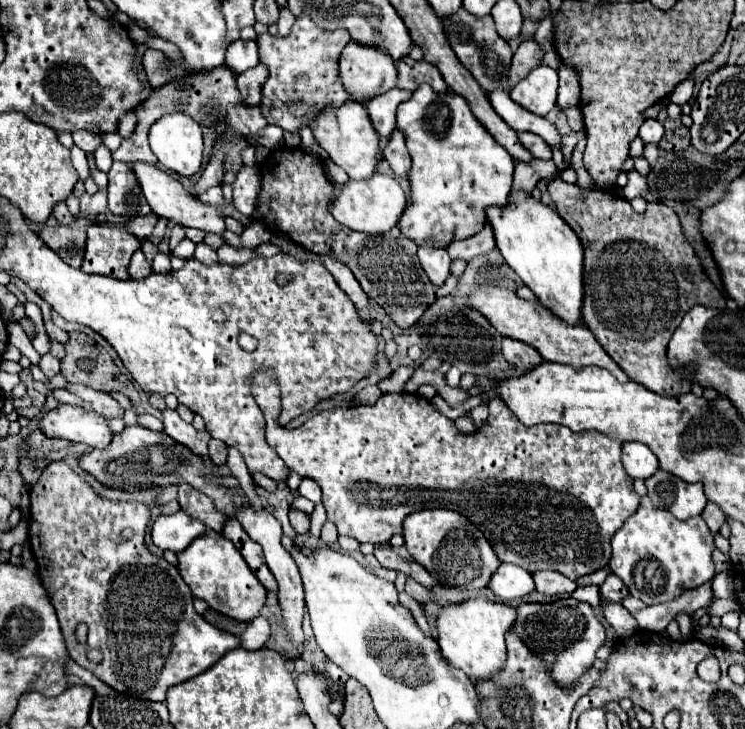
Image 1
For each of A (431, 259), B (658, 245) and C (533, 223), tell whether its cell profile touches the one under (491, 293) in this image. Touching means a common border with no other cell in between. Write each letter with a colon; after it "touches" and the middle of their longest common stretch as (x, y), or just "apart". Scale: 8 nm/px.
A: apart
B: touches (605, 350)
C: touches (556, 315)

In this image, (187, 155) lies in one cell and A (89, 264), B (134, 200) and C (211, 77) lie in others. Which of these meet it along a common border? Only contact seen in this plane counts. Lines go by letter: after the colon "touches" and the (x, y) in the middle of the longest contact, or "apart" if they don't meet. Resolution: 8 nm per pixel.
A: apart
B: apart
C: touches (158, 120)

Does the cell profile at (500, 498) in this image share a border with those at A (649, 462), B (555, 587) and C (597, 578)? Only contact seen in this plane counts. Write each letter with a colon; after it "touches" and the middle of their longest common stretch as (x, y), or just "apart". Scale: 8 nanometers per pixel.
A: touches (622, 464)
B: touches (557, 571)
C: touches (591, 572)

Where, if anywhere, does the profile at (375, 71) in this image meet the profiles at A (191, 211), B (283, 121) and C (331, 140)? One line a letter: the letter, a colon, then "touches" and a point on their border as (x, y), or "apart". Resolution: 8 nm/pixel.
A: apart
B: touches (338, 71)
C: touches (358, 101)

